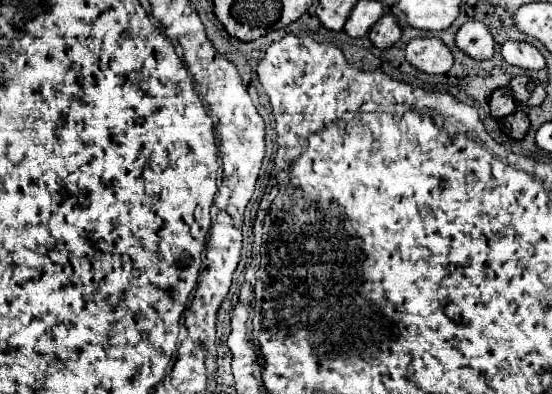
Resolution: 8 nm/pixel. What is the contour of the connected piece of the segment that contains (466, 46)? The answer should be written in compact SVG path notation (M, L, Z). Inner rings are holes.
M469 20L465 22L457 36L455 36L455 42L457 46L471 58L475 60L485 60L485 58L491 58L493 56L493 48L495 48L495 42L493 42L493 36L491 36L491 30L483 24L483 22L475 22L475 20Z

